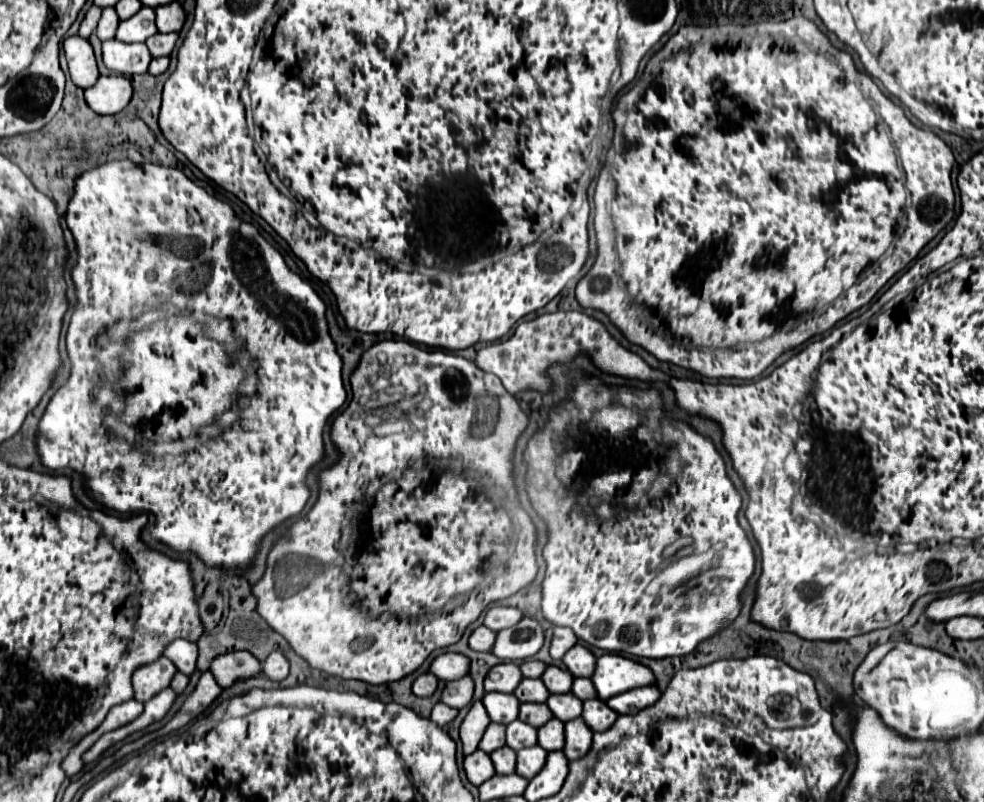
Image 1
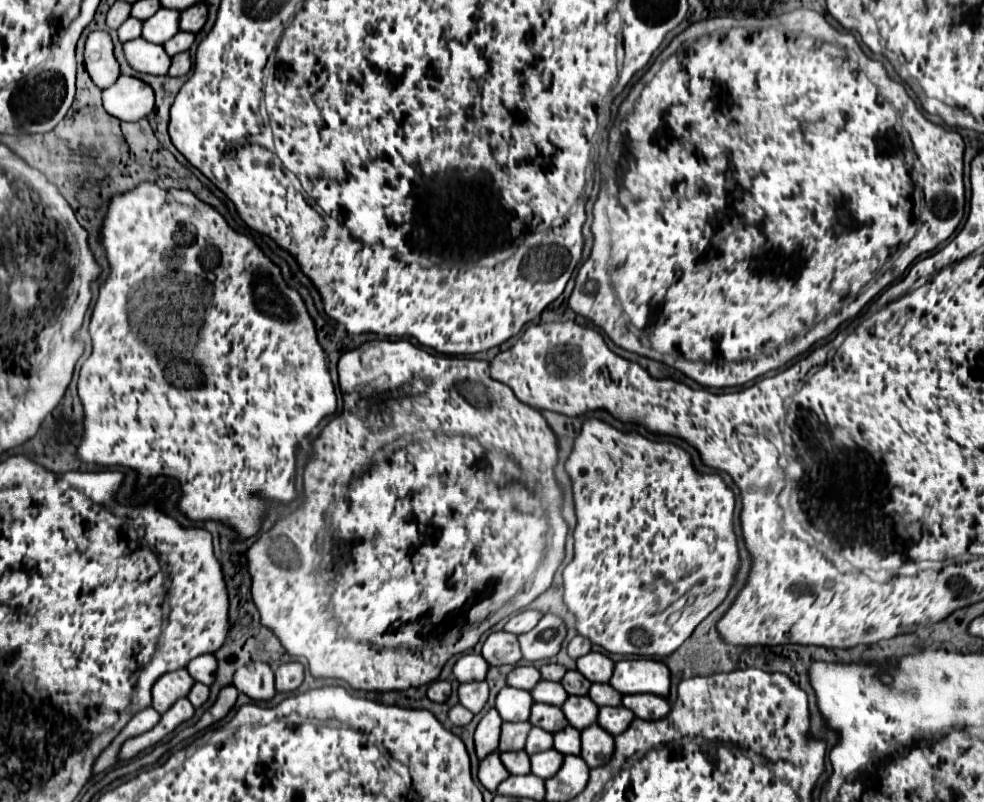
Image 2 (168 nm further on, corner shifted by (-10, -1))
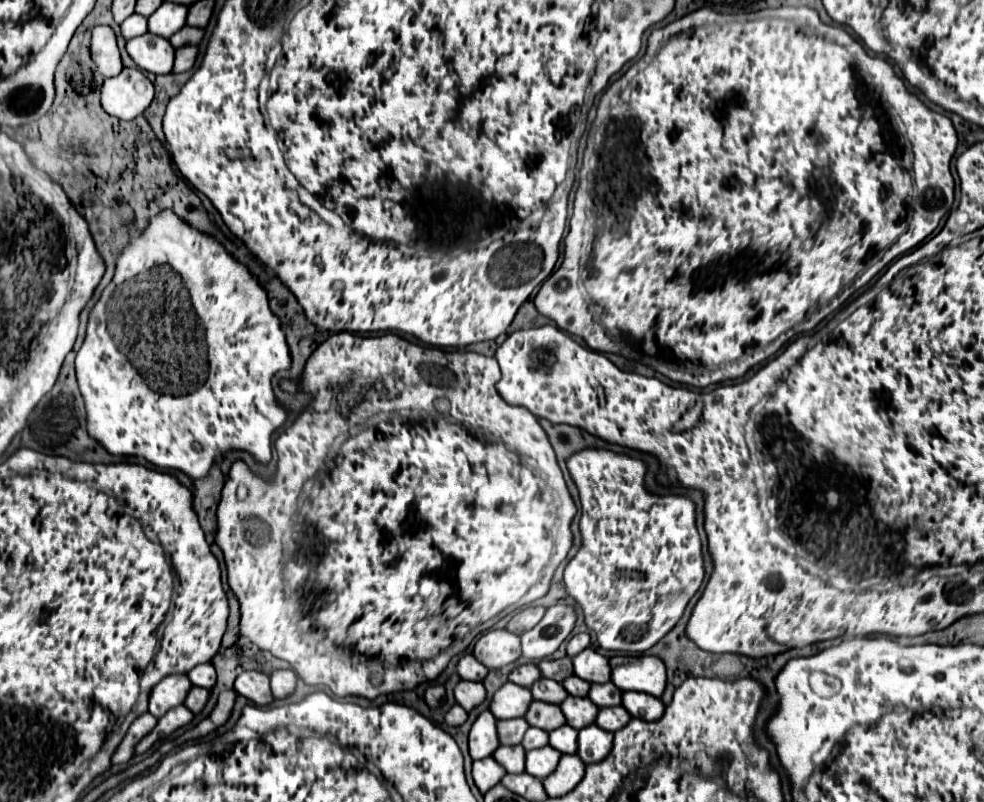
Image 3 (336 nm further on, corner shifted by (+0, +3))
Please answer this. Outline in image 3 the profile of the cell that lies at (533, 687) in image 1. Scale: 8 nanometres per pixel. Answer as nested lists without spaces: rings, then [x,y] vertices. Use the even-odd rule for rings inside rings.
[[[540,678],[536,680],[532,686],[532,696],[534,700],[542,700],[542,702],[550,702],[550,704],[560,704],[568,692],[564,690],[564,686],[556,680],[550,680],[550,678]]]

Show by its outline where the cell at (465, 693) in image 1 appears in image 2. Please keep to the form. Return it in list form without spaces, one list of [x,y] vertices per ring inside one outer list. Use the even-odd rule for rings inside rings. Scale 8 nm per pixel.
[[[468,682],[468,684],[462,684],[460,690],[460,704],[464,708],[468,708],[470,712],[478,714],[484,704],[488,702],[488,684],[486,682]]]

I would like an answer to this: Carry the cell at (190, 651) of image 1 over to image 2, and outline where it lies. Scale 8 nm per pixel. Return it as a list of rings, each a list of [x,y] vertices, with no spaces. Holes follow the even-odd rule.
[[[212,654],[208,656],[198,656],[196,660],[192,660],[188,664],[188,672],[192,674],[192,678],[196,682],[202,682],[206,686],[212,686],[214,684],[214,674],[216,674],[216,668],[218,668],[218,662]]]

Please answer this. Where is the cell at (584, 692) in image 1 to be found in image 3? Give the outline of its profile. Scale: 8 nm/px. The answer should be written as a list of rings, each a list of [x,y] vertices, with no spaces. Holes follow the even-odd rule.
[[[604,682],[604,684],[592,684],[588,698],[604,708],[604,706],[620,706],[622,704],[622,690],[618,690],[612,682]]]

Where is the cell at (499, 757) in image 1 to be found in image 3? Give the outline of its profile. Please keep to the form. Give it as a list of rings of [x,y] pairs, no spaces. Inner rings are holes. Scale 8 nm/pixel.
[[[518,744],[518,746],[500,746],[492,758],[506,768],[506,772],[510,774],[520,774],[524,770],[524,748]]]

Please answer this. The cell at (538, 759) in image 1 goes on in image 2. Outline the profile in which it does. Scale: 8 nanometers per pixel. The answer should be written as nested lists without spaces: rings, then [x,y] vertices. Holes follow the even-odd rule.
[[[554,748],[552,750],[546,750],[546,752],[532,754],[530,756],[532,774],[536,774],[542,780],[548,780],[548,778],[552,778],[560,770],[562,760],[564,760],[564,756],[560,752],[556,752]]]

